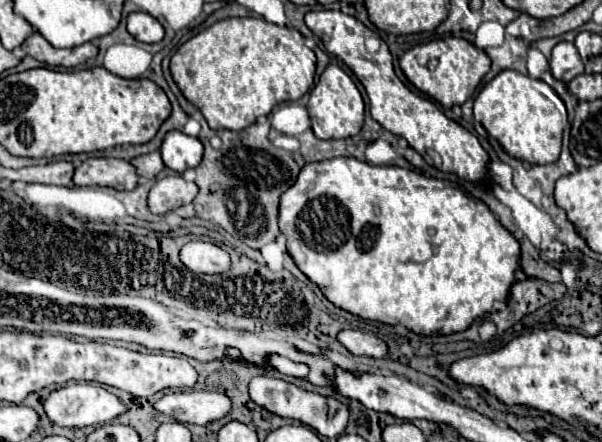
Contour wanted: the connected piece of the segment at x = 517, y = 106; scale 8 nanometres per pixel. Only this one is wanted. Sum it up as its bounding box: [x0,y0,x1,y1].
[474,69,569,165]

